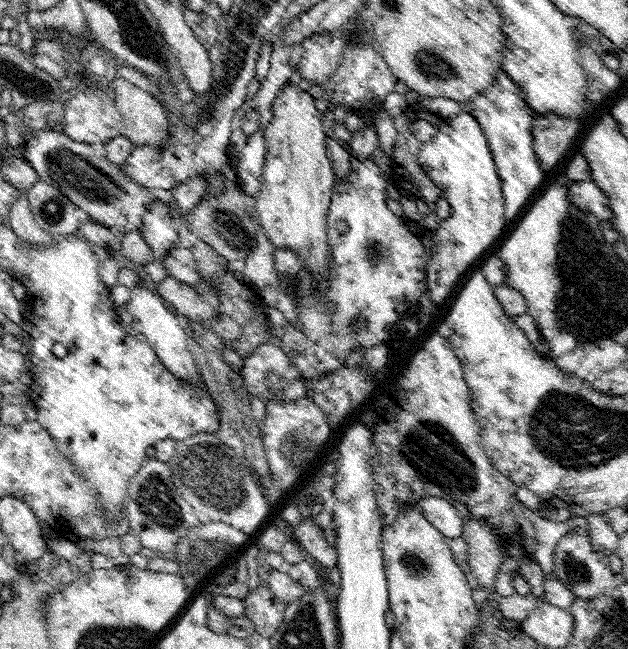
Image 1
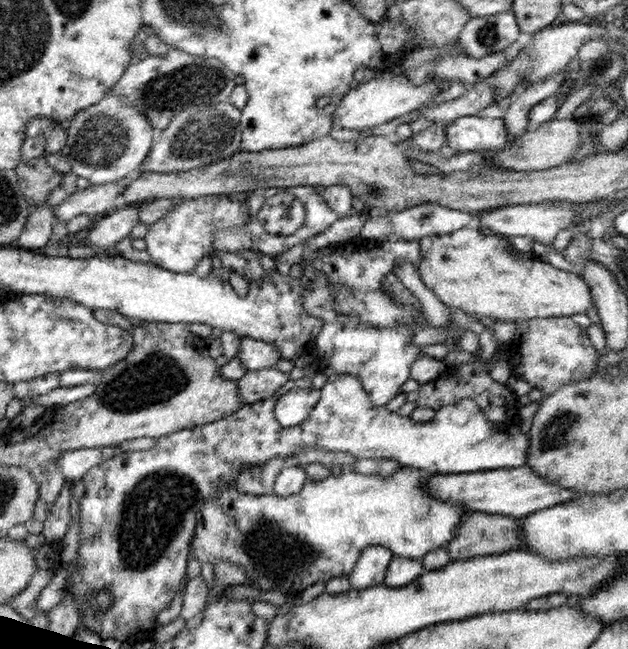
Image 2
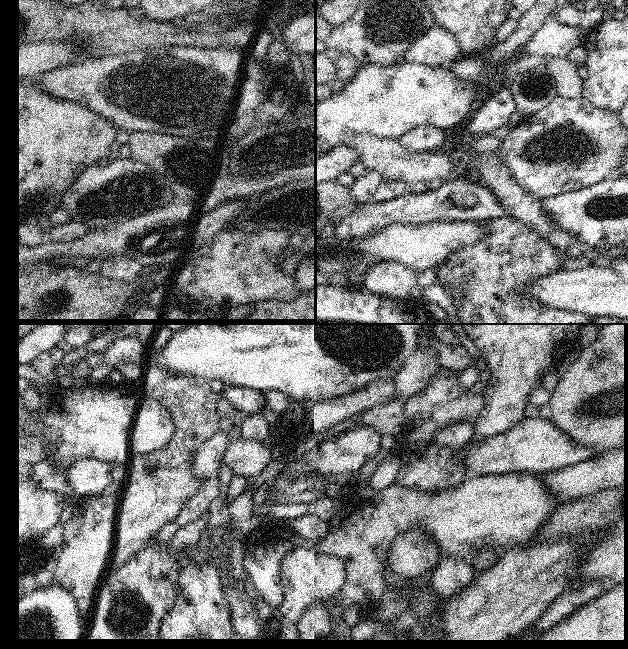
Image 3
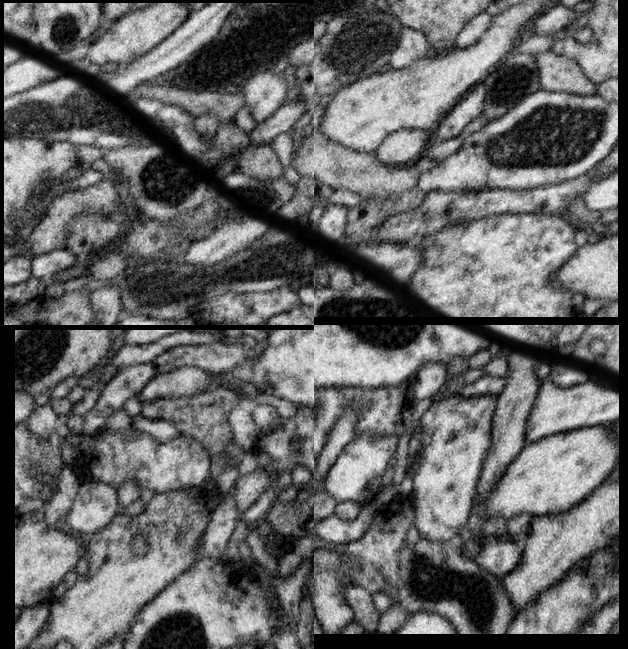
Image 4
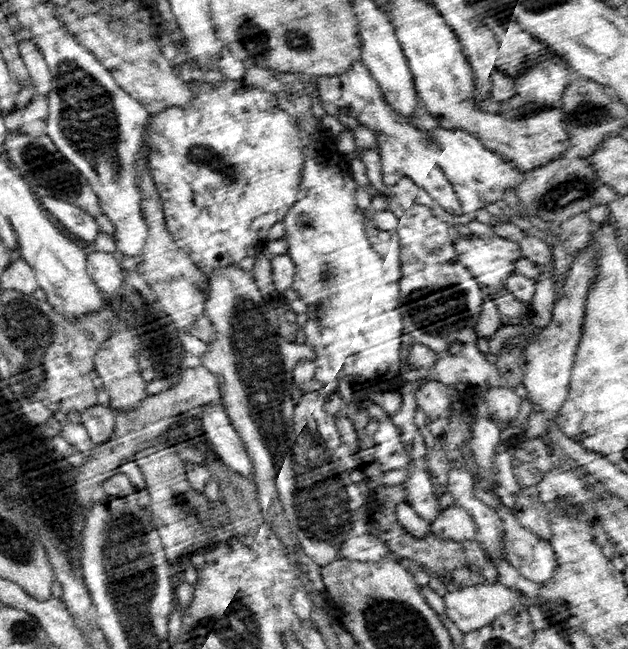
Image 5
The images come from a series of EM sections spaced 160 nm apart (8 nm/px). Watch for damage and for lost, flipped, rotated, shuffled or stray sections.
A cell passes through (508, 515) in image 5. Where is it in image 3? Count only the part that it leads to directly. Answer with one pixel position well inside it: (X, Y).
(87, 479)

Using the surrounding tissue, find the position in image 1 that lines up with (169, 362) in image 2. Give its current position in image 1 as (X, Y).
(420, 441)

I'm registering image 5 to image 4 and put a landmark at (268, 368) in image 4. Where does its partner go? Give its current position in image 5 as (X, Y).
(382, 390)

